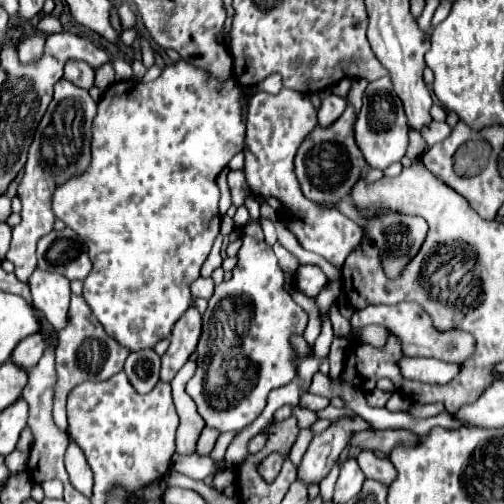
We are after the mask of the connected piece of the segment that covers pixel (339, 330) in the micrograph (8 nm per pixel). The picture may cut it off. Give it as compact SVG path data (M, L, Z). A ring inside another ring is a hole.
M337 307L331 311L331 323L333 323L335 337L347 337L347 335L351 335L351 323L339 313Z

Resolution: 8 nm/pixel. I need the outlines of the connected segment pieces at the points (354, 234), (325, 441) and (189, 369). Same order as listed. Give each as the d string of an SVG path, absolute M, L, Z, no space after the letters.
M281 89L279 95L255 93L247 99L247 137L245 137L245 177L249 187L263 197L277 197L283 203L283 217L287 217L287 229L295 233L301 247L325 257L337 268L343 267L349 251L361 241L363 229L339 213L337 209L321 209L317 203L309 201L297 183L293 173L293 157L301 141L317 125L317 111L313 109L309 95L293 89Z
M355 415L353 419L341 419L321 435L315 435L307 453L303 455L297 479L303 481L307 487L313 483L321 483L339 461L341 451L347 447L349 435L361 429L371 429L371 425Z
M189 359L181 369L179 373L175 375L175 379L171 381L171 389L173 389L173 403L177 407L177 413L179 413L179 419L181 419L181 425L177 429L177 453L195 453L195 447L197 447L197 439L199 439L199 433L203 431L205 423L203 419L199 417L197 409L195 409L195 403L189 399L189 395L185 393L185 385L187 381L193 377L197 365L193 359Z

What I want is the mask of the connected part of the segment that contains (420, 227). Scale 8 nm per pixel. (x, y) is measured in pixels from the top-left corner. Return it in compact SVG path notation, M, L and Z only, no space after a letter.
M387 213L379 219L371 219L371 239L379 247L387 277L397 277L417 255L427 229L427 221L421 217Z

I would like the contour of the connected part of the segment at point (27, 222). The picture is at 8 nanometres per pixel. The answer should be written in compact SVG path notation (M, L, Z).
M61 79L55 83L55 95L49 103L37 131L35 139L29 147L29 159L25 163L25 175L19 183L17 197L23 203L21 209L21 223L13 227L13 239L11 249L7 253L7 259L15 265L15 275L27 283L29 275L37 267L37 241L45 233L53 229L53 211L51 211L51 195L55 185L67 181L73 175L79 175L87 169L91 159L91 121L95 117L95 101L91 99L89 91L83 91L81 87L75 87L71 81Z

